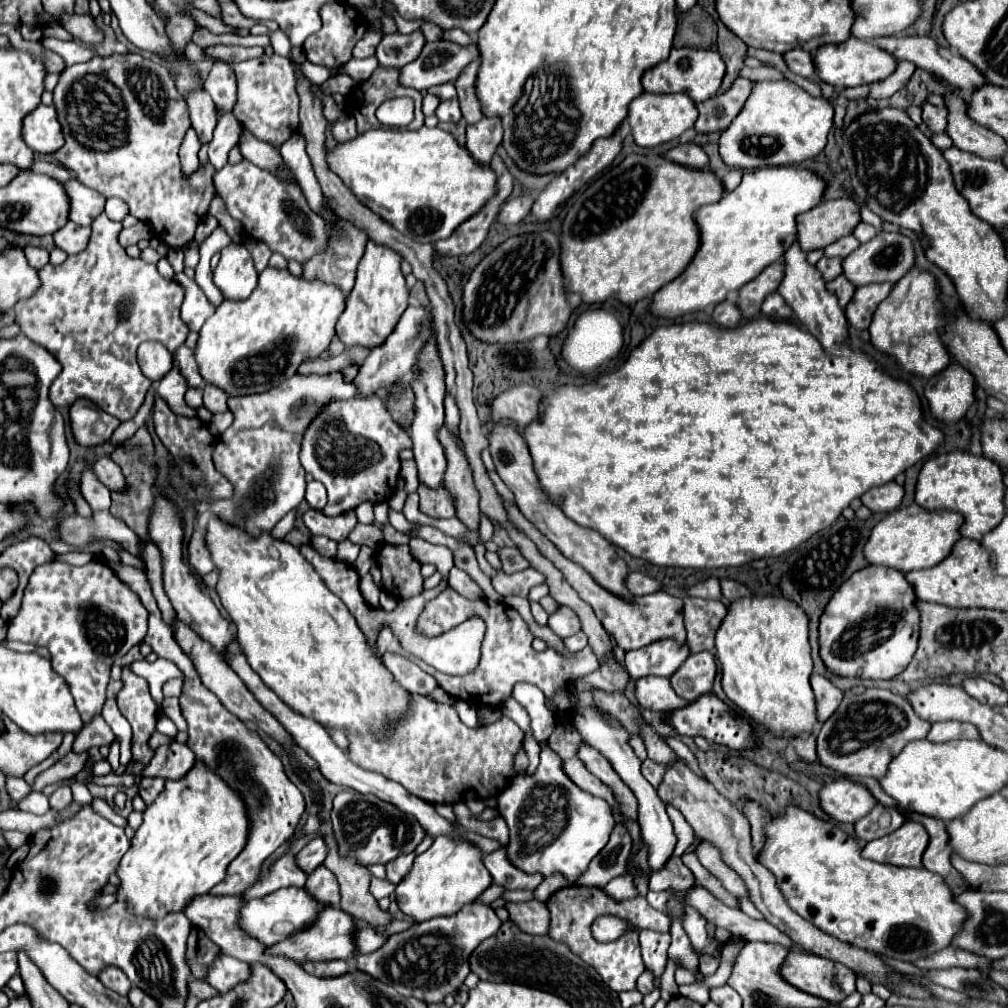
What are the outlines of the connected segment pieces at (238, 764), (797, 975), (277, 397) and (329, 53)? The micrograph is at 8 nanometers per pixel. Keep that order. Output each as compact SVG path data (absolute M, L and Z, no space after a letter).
M101 557L101 559L125 585L131 587L131 591L135 591L139 595L143 607L149 611L149 631L145 635L145 643L149 643L151 649L159 657L173 661L185 677L179 705L181 705L181 713L187 721L187 735L189 735L187 745L193 749L193 753L199 757L199 761L203 761L213 771L219 771L235 789L241 791L241 795L247 803L247 809L249 809L249 815L255 817L255 819L251 819L251 835L247 837L247 847L239 853L239 859L235 859L235 863L231 863L231 867L227 867L227 875L225 875L223 883L219 883L219 887L211 889L211 895L239 895L259 879L261 863L281 843L285 843L287 839L293 837L293 831L301 819L301 813L305 811L305 797L297 789L297 785L287 777L281 759L265 745L265 741L257 733L251 733L239 717L231 715L223 707L223 703L219 703L215 693L211 693L207 687L203 687L203 683L199 681L199 673L195 673L195 665L181 651L179 643L173 639L171 629L163 623L161 611L157 609L157 603L155 603L155 597L151 593L145 573L141 573L135 567L123 565L123 563L107 561L105 557Z
M789 953L783 963L783 977L791 985L831 1003L841 1003L855 991L855 975L829 959L809 953Z
M333 371L329 375L293 375L291 379L283 381L281 387L273 387L265 393L229 397L229 411L235 415L235 421L221 435L213 453L213 461L215 467L233 483L235 497L215 501L211 511L199 515L199 525L195 527L187 547L189 565L199 577L215 569L205 547L207 515L215 513L229 523L245 527L251 535L271 531L283 515L287 515L305 499L305 469L299 463L299 443L307 423L311 423L315 411L319 411L331 399L351 399L355 393L355 381L345 381L341 371Z
M329 3L327 7L321 7L321 17L323 17L323 27L315 35L311 35L303 45L305 55L311 63L323 67L341 67L351 59L351 49L365 35L367 19L363 19L363 15L359 15L355 7L341 3Z

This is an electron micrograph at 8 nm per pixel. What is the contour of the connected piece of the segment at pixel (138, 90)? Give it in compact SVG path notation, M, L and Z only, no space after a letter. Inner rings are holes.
M123 53L123 55L109 55L109 57L93 57L87 63L79 63L79 65L71 65L61 73L61 79L53 91L53 105L57 109L57 117L59 123L63 127L63 137L65 137L65 145L53 153L49 153L51 159L55 159L57 163L61 163L63 167L71 169L77 177L77 181L81 181L85 187L99 191L103 197L121 197L125 203L129 203L129 213L145 223L149 223L153 227L153 235L161 241L165 241L169 247L183 247L187 243L193 241L195 235L195 227L199 225L199 219L205 217L209 213L211 201L217 195L215 187L213 187L213 175L215 175L215 167L211 167L211 163L207 161L205 165L201 165L193 175L183 177L181 173L181 163L179 163L179 145L181 139L187 131L187 107L185 107L185 99L179 95L177 85L175 85L175 77L171 75L171 71L167 67L163 67L161 63L155 63L147 57L141 57L139 53Z

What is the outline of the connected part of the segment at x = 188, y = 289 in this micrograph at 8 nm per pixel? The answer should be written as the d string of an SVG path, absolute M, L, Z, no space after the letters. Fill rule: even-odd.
M177 273L175 279L185 291L185 299L181 305L181 319L191 331L199 331L203 323L215 313L215 307L207 301L201 287L193 279L189 279L185 273Z

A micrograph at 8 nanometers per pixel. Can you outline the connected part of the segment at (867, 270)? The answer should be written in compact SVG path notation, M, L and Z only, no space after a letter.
M877 233L871 241L859 245L849 257L843 261L843 273L853 285L867 285L867 283L881 283L881 281L891 281L895 283L901 279L915 263L915 249L909 237L903 233Z

